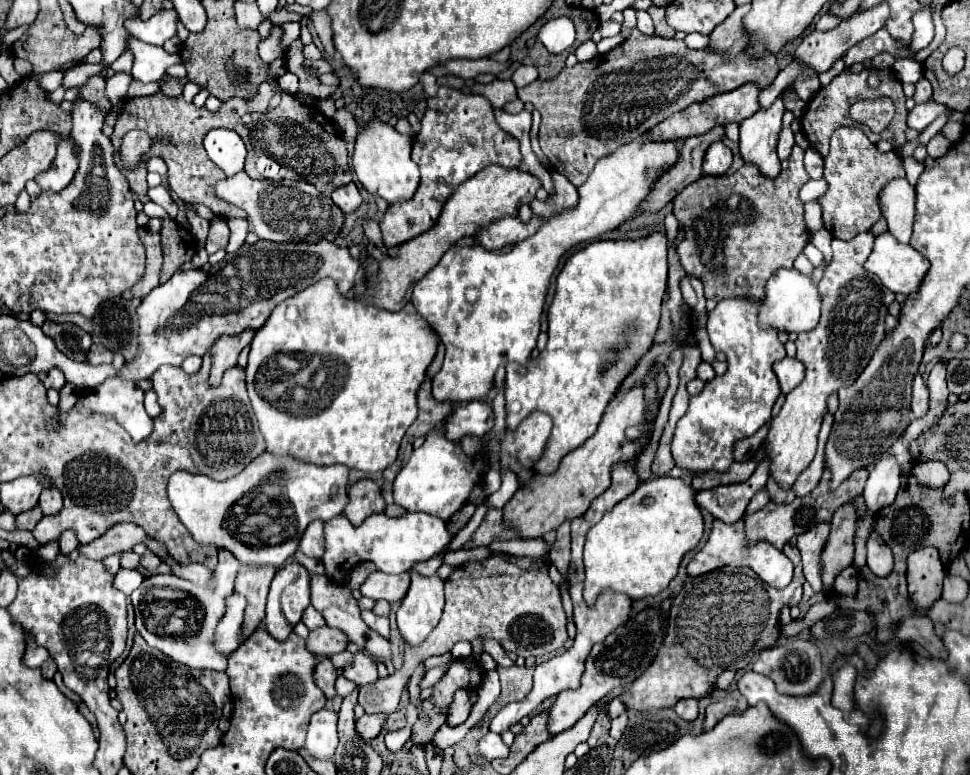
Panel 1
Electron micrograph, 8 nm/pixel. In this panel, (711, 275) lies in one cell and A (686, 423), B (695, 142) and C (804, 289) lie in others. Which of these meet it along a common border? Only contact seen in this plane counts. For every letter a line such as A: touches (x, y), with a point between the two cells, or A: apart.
A: touches (741, 295)
B: touches (685, 187)
C: touches (772, 274)

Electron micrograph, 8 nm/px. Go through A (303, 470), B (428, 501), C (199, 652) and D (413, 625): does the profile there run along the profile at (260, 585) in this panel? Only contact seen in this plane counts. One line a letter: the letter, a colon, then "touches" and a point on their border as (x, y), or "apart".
A: touches (259, 565)
B: apart
C: touches (235, 578)
D: apart

